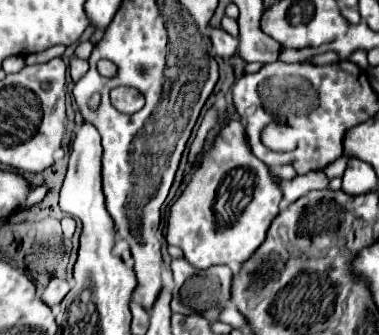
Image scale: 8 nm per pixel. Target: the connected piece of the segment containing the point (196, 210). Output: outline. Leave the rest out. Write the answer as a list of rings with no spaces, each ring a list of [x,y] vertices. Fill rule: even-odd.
[[[228,121],[220,131],[214,147],[202,155],[198,171],[186,185],[184,193],[170,209],[166,241],[184,251],[188,263],[198,269],[208,269],[212,265],[228,265],[232,269],[240,267],[256,249],[264,243],[268,225],[280,213],[278,205],[282,201],[280,183],[272,177],[270,169],[250,151],[246,141],[246,129],[242,121]],[[224,187],[224,189],[222,189]],[[218,191],[228,191],[232,197],[230,217],[226,221],[218,219]],[[248,201],[248,203],[246,203]]]

